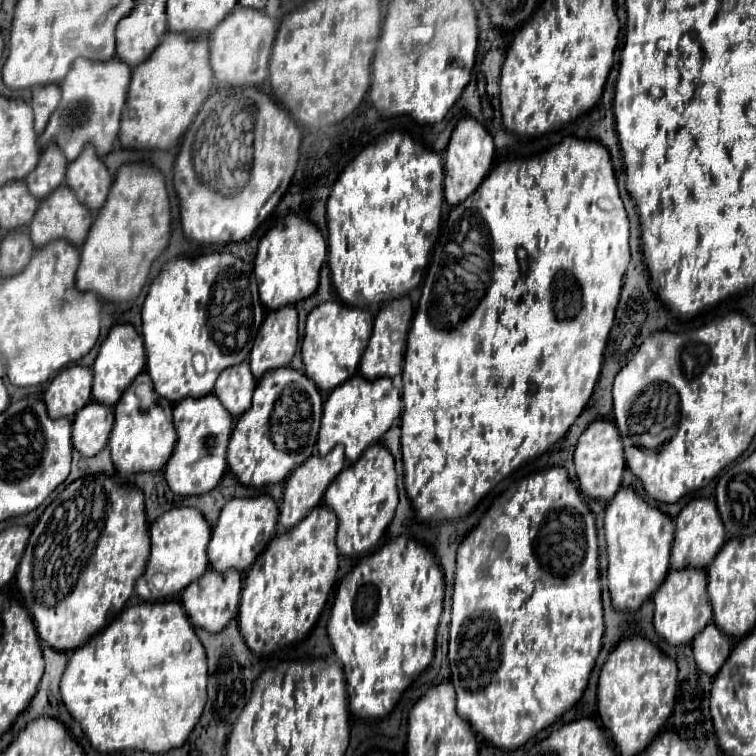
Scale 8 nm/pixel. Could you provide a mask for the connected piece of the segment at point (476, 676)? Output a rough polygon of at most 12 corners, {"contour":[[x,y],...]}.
{"contour":[[565,468],[457,550],[457,714],[515,750],[601,650],[595,518]]}

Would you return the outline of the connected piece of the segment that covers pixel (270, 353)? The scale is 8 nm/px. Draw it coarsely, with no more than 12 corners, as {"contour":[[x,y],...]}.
{"contour":[[293,306],[265,318],[251,352],[257,380],[291,364],[299,342]]}

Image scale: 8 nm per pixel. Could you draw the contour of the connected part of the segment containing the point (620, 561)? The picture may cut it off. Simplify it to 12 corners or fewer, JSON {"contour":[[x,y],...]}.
{"contour":[[633,488],[607,506],[613,608],[637,612],[669,574],[673,520]]}

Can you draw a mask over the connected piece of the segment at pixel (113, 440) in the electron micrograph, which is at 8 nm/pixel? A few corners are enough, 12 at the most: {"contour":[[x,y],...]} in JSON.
{"contour":[[139,374],[115,406],[113,466],[129,484],[173,456],[173,404]]}

